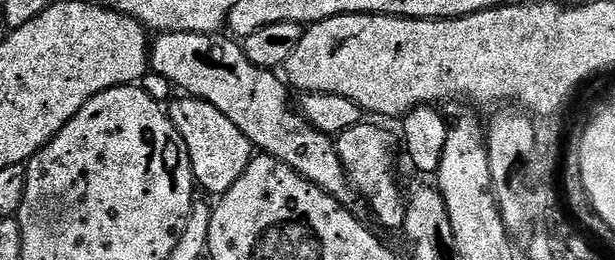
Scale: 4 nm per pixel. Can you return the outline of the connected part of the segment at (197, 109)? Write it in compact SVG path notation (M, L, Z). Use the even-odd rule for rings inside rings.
M178 97L169 103L168 113L176 132L180 132L188 148L194 181L213 196L226 194L228 188L232 188L232 184L236 184L236 180L244 176L244 168L248 168L256 151L250 145L248 136L244 136L244 132L240 132L240 128L236 128L236 124L232 124L232 120L224 116L224 112L220 112L220 108L212 108L212 104L199 98Z

